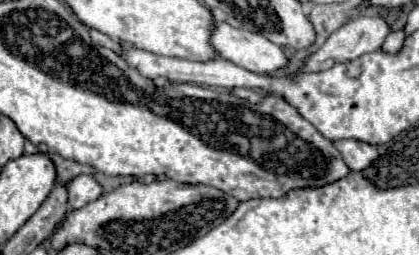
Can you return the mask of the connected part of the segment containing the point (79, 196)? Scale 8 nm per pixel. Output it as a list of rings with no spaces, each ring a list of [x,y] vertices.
[[[79,175],[69,183],[69,207],[83,207],[101,193],[103,187],[93,175]]]

